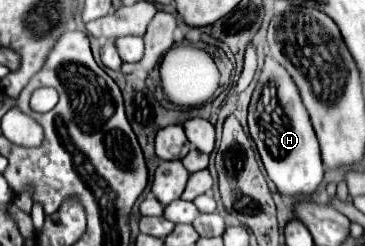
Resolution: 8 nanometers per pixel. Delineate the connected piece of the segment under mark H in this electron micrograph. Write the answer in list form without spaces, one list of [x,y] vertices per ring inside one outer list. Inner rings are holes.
[[[265,50],[265,62],[249,102],[249,134],[259,150],[267,176],[275,182],[281,194],[287,194],[289,198],[305,198],[317,190],[323,180],[323,164],[315,130],[295,82],[289,72],[273,60],[269,50]]]

